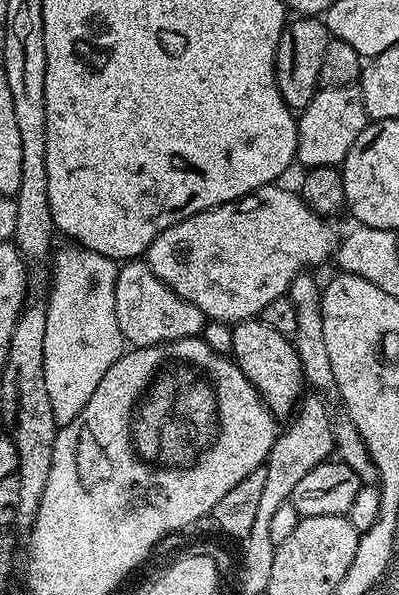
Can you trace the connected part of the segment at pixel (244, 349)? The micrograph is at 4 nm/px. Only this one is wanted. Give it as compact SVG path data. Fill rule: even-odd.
M261 318L243 320L240 324L234 325L230 332L229 352L235 365L258 390L259 396L267 403L267 408L276 421L286 421L294 413L305 392L301 358L297 354L294 343L288 337L282 336L279 331L273 330L273 326L268 326Z

